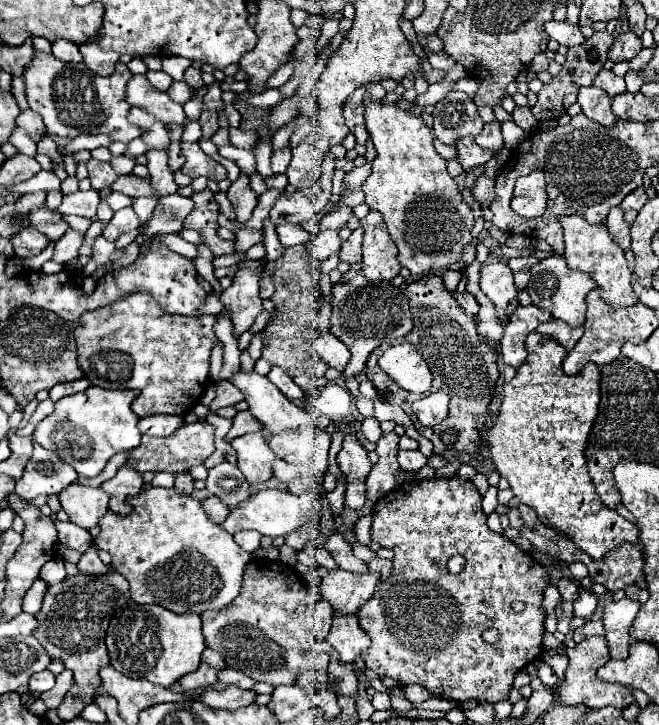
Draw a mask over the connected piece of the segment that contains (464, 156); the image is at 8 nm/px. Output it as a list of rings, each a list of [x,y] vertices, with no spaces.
[[[465,137],[461,141],[457,141],[457,159],[463,167],[463,171],[469,171],[473,167],[485,165],[489,159],[493,157],[491,151],[479,147],[471,137]]]

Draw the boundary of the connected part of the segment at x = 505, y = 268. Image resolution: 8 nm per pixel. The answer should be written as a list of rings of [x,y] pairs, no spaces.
[[[493,261],[481,267],[481,291],[491,299],[495,305],[497,317],[503,321],[507,319],[507,307],[511,301],[517,299],[517,289],[513,283],[513,271],[507,263]]]

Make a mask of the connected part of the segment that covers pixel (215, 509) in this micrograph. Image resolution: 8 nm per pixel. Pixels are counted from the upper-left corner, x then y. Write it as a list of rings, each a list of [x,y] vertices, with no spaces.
[[[207,497],[203,501],[203,509],[209,513],[207,517],[213,521],[213,523],[223,523],[229,515],[229,509],[223,505],[223,501],[219,501],[217,497]]]

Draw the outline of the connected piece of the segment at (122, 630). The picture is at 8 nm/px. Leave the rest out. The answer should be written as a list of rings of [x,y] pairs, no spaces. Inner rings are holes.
[[[127,603],[115,611],[105,643],[113,669],[131,679],[147,679],[159,687],[169,687],[183,675],[197,671],[201,653],[205,651],[199,615],[175,615],[161,605],[137,603]]]

